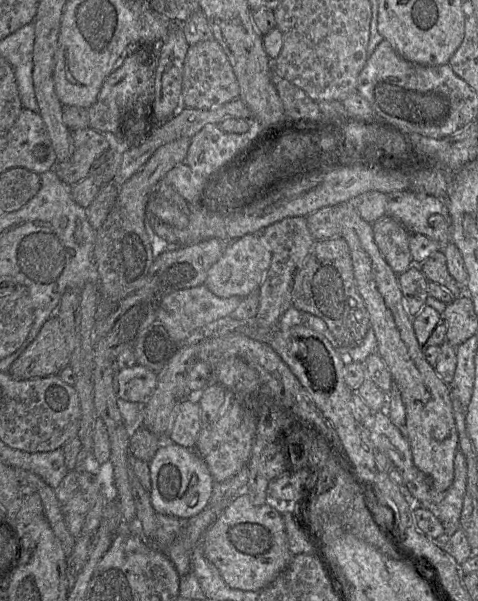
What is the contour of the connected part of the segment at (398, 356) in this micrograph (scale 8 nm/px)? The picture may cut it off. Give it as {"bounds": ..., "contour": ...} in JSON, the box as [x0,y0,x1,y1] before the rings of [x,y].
{"bounds":[337,201,458,494],"contour":[[[353,201],[337,206],[340,236],[348,244],[358,292],[369,313],[371,328],[377,339],[377,353],[391,373],[405,406],[407,437],[414,465],[431,478],[435,492],[445,494],[454,479],[454,458],[458,450],[458,434],[450,399],[450,387],[438,376],[425,359],[413,328],[398,275],[383,258],[374,240],[372,224],[366,222],[356,210]]]}

